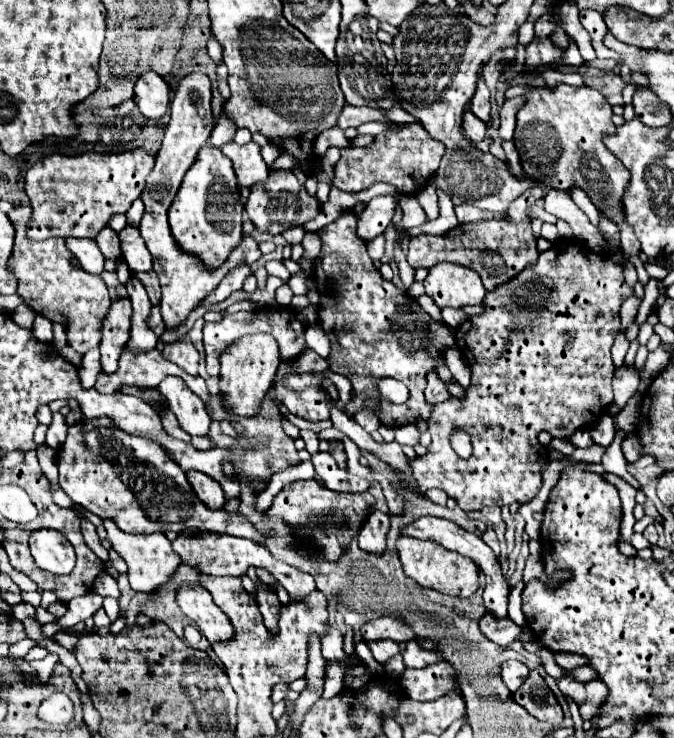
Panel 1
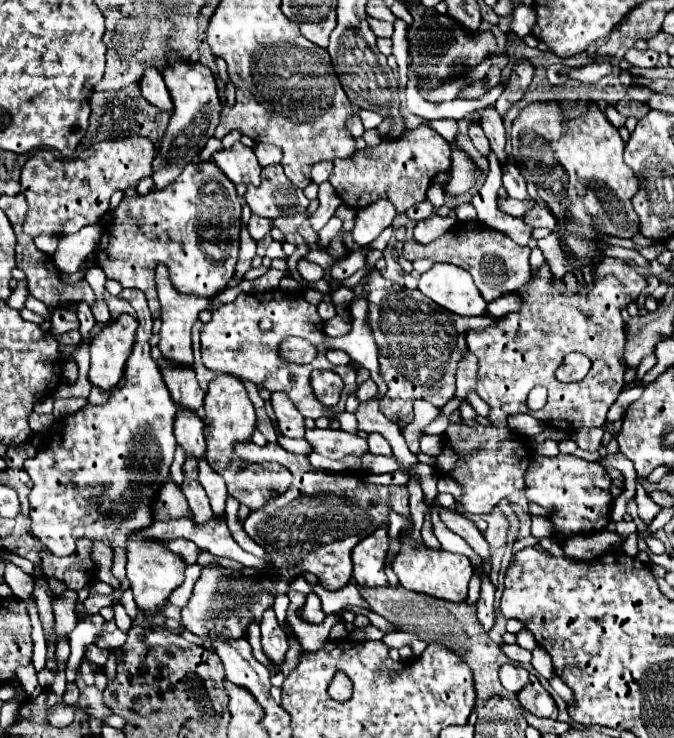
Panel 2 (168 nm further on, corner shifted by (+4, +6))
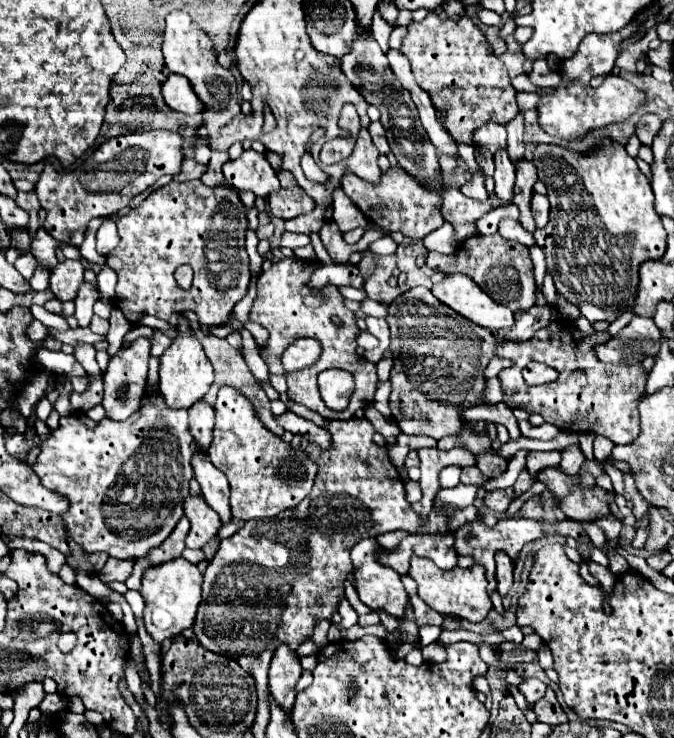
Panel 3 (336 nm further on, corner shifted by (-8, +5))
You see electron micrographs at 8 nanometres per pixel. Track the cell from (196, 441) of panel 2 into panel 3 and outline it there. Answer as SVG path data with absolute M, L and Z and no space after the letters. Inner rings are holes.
M196 449L192 455L192 469L196 475L196 481L200 483L204 501L208 501L208 505L212 505L212 509L220 515L222 523L226 525L232 515L230 515L230 487L228 487L228 479L224 477L224 473L220 473L220 469L216 469L210 461L210 457L206 457L208 453L202 449Z

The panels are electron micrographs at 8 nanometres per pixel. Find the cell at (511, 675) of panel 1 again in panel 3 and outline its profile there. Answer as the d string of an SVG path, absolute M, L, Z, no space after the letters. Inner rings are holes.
M524 677L522 679L522 683L518 685L518 689L520 689L520 693L528 699L528 703L536 703L542 695L544 695L544 691L546 691L546 683L542 683L540 679L536 679L536 677Z

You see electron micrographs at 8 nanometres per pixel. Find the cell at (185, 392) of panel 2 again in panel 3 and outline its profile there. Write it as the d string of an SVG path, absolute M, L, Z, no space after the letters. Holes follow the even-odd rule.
M202 399L202 401L196 401L196 405L188 409L188 415L190 415L190 433L194 441L200 445L200 449L206 451L212 441L214 407Z

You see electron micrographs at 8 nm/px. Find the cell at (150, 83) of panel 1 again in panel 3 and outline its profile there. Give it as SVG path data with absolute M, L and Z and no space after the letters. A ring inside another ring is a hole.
M170 73L168 79L162 83L162 95L164 95L166 105L174 111L180 111L184 115L202 111L200 99L196 97L196 93L192 93L188 79L184 79L176 73Z

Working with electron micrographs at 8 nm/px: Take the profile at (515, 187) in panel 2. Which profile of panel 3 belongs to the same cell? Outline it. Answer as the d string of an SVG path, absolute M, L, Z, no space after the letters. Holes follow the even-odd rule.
M534 191L532 193L532 201L530 201L530 209L532 209L532 217L536 221L536 227L544 227L548 223L548 215L550 215L548 197Z

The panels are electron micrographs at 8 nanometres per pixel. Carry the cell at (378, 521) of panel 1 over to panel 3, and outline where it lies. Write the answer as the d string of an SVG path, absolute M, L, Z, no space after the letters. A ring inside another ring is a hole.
M362 539L352 549L352 565L354 565L354 579L356 579L356 591L360 599L372 609L372 611L386 611L394 617L404 617L404 607L408 603L408 593L400 581L400 575L394 569L386 569L376 561L384 553L384 547L376 539Z

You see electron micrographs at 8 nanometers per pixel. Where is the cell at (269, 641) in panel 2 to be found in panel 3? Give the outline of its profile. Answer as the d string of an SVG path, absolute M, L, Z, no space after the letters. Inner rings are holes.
M280 645L274 651L272 663L270 663L270 693L274 697L274 701L278 705L282 705L286 711L292 709L294 705L294 685L298 683L302 675L302 667L300 667L300 657L288 647L288 645Z

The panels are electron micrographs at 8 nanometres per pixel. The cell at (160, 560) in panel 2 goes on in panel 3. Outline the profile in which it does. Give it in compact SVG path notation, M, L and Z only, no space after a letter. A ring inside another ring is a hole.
M184 557L166 561L162 565L154 565L148 567L142 575L142 589L140 589L142 597L144 597L144 623L146 623L146 631L158 641L166 641L176 637L180 631L192 627L194 617L196 617L196 609L200 605L200 593L202 593L202 573L198 571L198 567L190 561L186 561Z

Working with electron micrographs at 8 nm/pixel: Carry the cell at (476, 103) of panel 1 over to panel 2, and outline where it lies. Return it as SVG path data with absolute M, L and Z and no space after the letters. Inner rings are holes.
M486 106L482 110L478 110L482 114L482 130L486 134L486 138L490 140L490 148L496 154L498 162L508 162L510 156L506 154L504 146L506 146L506 134L504 134L504 124L500 120L500 116L496 116L494 106Z

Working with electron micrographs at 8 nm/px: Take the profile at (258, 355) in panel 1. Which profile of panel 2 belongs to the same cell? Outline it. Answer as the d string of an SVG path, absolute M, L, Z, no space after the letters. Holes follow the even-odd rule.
M220 374L216 376L206 392L204 398L204 438L208 444L206 450L206 460L212 466L214 472L218 472L226 486L228 486L228 494L234 496L240 504L246 504L250 508L250 512L260 510L268 500L276 498L278 494L286 492L292 484L292 474L288 468L276 464L276 462L246 462L240 456L236 456L234 446L240 442L250 442L252 440L252 432L256 430L256 412L254 406L242 386L242 382L234 376L226 376ZM264 472L268 472L270 476L264 476Z

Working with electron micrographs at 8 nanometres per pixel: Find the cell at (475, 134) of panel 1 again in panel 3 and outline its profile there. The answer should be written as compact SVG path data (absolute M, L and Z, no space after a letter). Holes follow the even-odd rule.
M506 149L496 151L496 155L494 155L494 165L496 165L496 173L494 173L496 195L498 195L502 201L512 201L514 165L512 165L512 161L508 161Z

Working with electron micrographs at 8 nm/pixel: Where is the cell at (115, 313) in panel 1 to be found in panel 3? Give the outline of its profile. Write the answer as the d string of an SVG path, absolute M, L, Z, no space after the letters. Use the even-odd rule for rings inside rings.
M138 337L128 347L122 347L114 357L110 357L108 369L104 373L104 399L102 407L110 419L124 421L134 411L140 409L140 401L144 397L144 385L148 377L148 359L150 359L150 341L148 337Z

